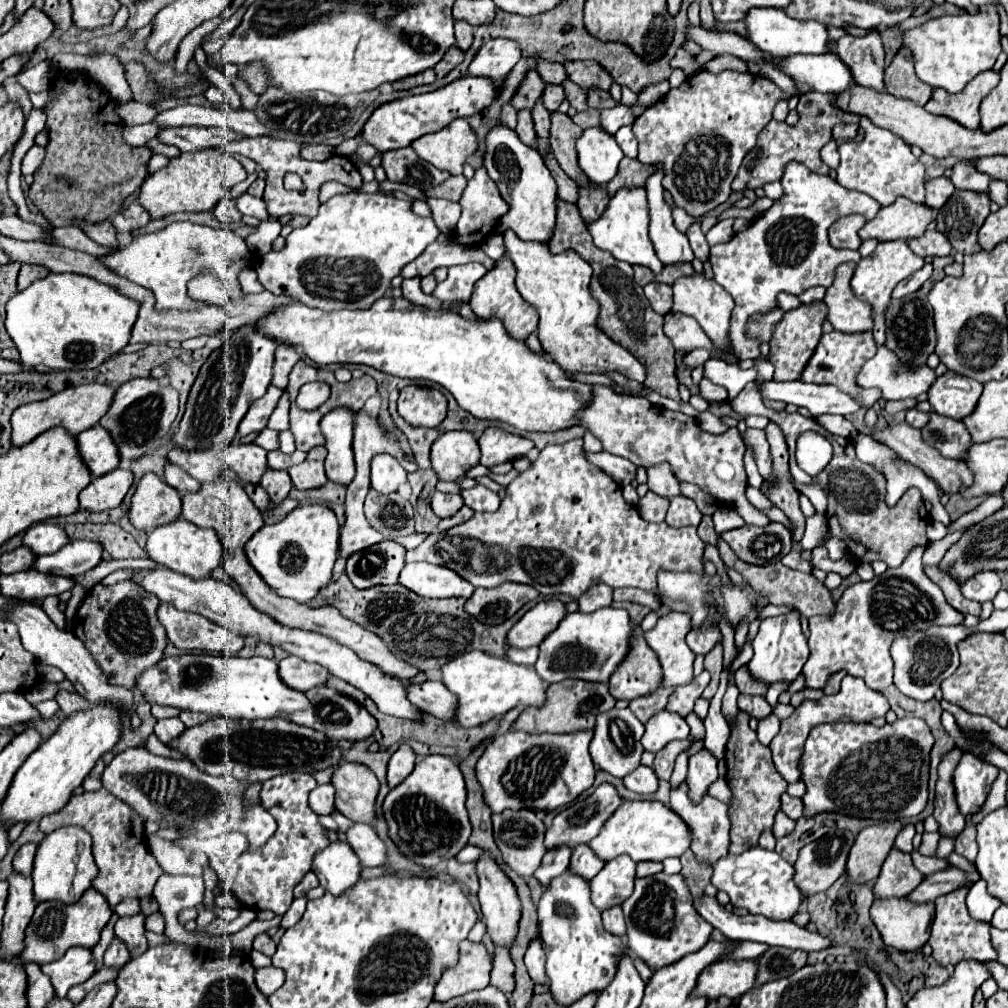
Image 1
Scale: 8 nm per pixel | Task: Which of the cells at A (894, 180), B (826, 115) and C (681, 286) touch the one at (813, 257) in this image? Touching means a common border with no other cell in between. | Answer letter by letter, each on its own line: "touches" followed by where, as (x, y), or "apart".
A: touches (858, 191)
B: touches (805, 166)
C: touches (730, 316)

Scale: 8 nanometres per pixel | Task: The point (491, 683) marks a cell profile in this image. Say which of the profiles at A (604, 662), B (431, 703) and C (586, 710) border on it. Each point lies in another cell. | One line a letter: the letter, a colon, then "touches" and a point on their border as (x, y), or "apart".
A: touches (540, 676)
B: touches (455, 694)
C: touches (543, 705)

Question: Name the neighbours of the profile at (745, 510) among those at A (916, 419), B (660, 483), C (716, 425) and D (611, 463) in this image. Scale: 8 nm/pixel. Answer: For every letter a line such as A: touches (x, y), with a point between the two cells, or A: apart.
A: apart
B: touches (669, 468)
C: touches (709, 432)
D: touches (620, 456)

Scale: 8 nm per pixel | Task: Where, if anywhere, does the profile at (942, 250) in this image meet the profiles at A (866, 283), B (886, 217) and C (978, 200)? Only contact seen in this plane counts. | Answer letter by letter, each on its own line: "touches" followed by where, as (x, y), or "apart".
A: touches (913, 251)
B: touches (917, 236)
C: touches (947, 238)

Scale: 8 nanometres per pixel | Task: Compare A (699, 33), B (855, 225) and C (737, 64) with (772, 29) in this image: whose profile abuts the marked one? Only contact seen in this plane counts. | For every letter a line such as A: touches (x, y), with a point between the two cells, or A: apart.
A: touches (755, 45)
B: apart
C: apart

